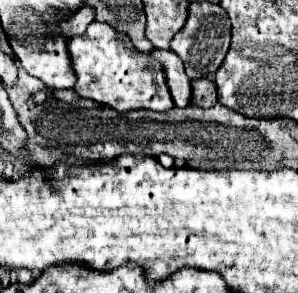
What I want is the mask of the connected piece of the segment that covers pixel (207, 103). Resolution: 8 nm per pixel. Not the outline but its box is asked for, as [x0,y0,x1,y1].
[190,78,216,108]

